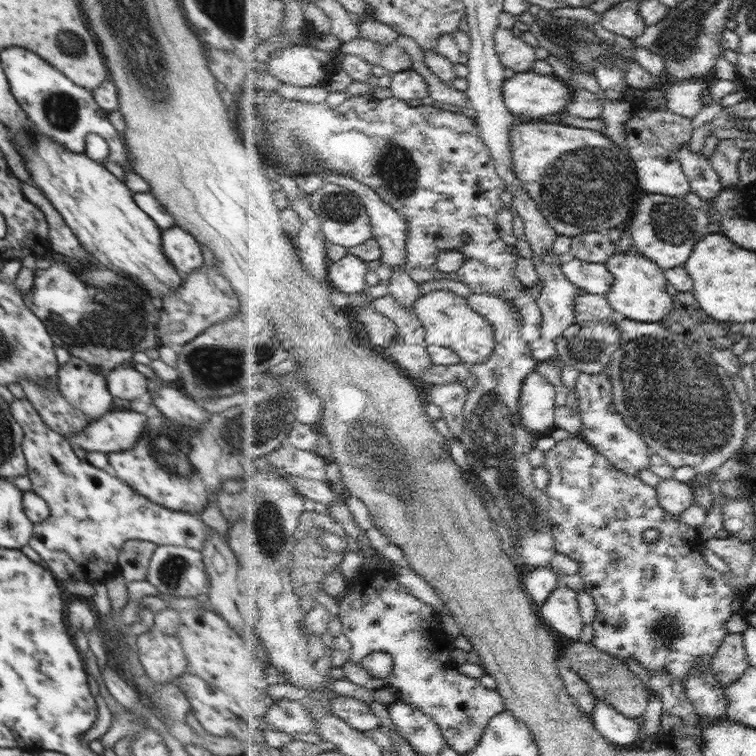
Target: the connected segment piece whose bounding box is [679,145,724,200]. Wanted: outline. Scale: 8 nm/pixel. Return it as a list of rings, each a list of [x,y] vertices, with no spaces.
[[[684,145],[679,155],[690,177],[691,191],[704,200],[717,197],[724,188],[711,162],[703,154],[690,151],[689,145]]]

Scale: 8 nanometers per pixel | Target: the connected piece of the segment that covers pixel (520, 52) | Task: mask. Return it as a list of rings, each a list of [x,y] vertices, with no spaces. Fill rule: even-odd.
[[[501,27],[495,36],[497,48],[505,66],[516,73],[532,71],[538,62],[536,43],[514,29]]]

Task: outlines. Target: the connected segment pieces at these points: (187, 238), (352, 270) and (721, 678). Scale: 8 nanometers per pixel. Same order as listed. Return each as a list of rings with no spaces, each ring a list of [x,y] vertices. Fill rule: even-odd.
[[[176,225],[162,231],[162,246],[165,257],[170,259],[169,263],[172,263],[184,276],[191,274],[192,271],[198,271],[204,262],[201,244],[194,236]]]
[[[351,252],[339,261],[331,263],[330,280],[336,290],[346,294],[362,292],[368,285],[368,262]]]
[[[732,633],[723,640],[709,668],[716,680],[726,688],[736,683],[750,666],[743,645],[743,636]]]

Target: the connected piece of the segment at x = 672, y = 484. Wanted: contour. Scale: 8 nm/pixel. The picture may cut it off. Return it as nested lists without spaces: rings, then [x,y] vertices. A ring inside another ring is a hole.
[[[676,478],[661,479],[657,487],[660,505],[677,516],[682,516],[695,503],[693,488],[686,483]]]

